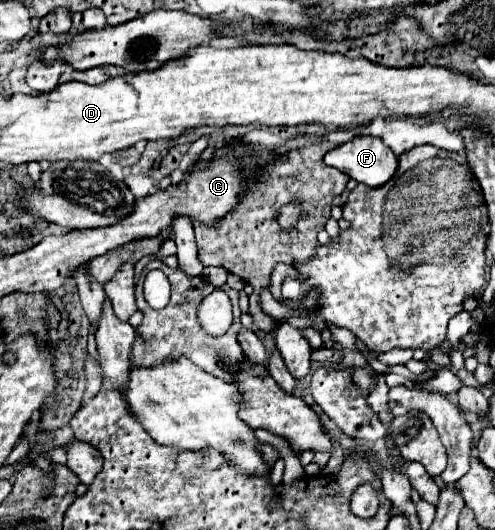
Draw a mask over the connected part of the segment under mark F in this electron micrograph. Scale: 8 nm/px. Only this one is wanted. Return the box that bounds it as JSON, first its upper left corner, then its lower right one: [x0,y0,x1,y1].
[325,136,397,188]

